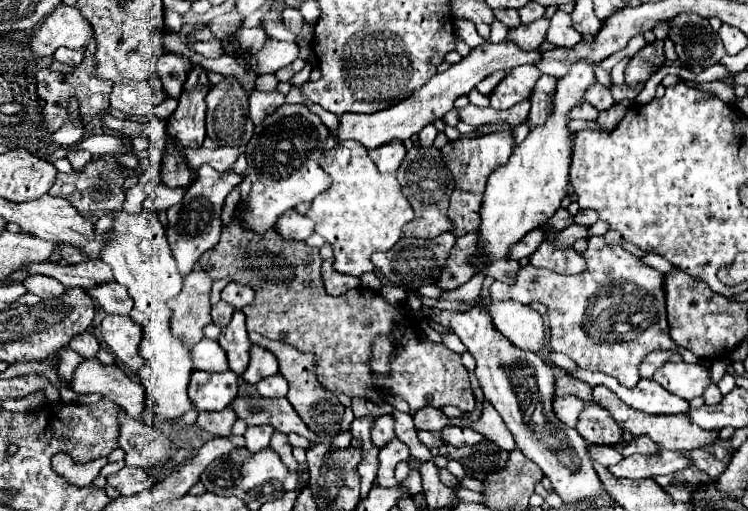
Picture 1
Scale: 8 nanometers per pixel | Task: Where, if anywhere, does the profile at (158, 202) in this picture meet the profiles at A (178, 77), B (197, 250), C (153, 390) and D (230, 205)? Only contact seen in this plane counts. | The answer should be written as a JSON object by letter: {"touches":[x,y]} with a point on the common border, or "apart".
{"A":"apart","B":{"touches":[178,202]},"C":{"touches":[149,210]},"D":"apart"}

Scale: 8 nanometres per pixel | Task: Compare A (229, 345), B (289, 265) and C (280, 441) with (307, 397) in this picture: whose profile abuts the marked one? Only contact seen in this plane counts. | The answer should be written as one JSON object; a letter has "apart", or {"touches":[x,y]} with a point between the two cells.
{"A":{"touches":[249,338]},"B":{"touches":[301,351]},"C":"apart"}

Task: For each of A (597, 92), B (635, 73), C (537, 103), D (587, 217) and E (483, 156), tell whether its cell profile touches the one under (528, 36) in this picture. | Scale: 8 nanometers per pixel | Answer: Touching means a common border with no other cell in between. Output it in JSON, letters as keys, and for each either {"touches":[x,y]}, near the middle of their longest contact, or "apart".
{"A":"apart","B":"apart","C":"apart","D":"apart","E":"apart"}

